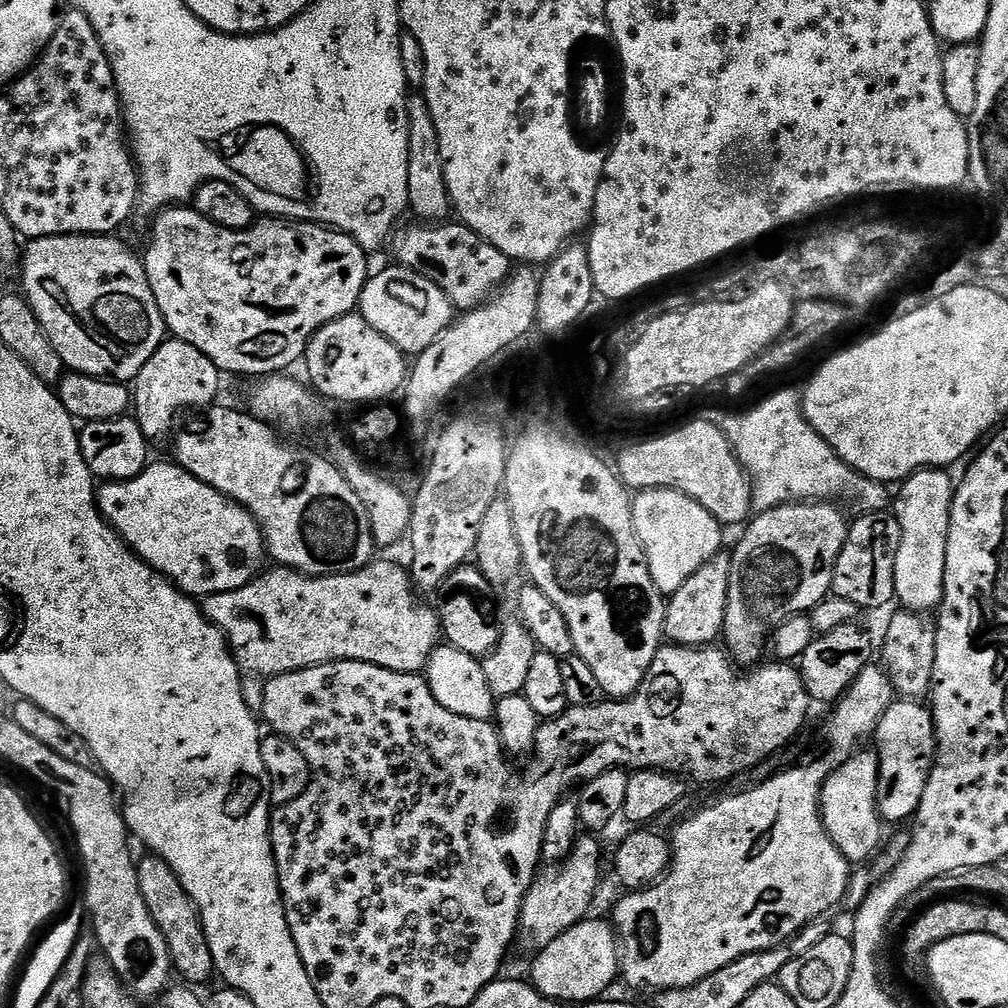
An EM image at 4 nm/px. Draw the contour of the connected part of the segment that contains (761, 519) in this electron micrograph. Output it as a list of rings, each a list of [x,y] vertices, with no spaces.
[[[832,502],[779,504],[776,508],[753,515],[743,529],[744,537],[730,552],[729,590],[722,633],[723,647],[737,665],[759,665],[762,660],[760,655],[766,652],[766,645],[776,627],[786,622],[786,618],[811,613],[832,592],[834,566],[838,562],[838,554],[842,554],[850,527],[849,517],[844,517],[836,508],[839,507]]]

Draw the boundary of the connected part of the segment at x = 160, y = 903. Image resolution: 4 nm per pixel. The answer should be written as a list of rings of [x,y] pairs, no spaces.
[[[151,854],[139,857],[136,873],[138,890],[142,890],[142,898],[146,898],[146,910],[150,910],[150,918],[154,918],[154,926],[158,926],[158,930],[162,930],[162,938],[166,938],[175,975],[181,976],[184,979],[181,981],[192,986],[213,979],[216,967],[214,958],[210,954],[210,942],[206,942],[206,934],[202,930],[198,910],[190,894],[186,894],[182,882],[178,882],[178,874],[170,870],[170,866],[163,858]]]

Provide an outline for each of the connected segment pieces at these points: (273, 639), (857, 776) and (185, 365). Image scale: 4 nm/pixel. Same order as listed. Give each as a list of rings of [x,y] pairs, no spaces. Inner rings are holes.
[[[376,558],[358,570],[333,576],[307,576],[283,566],[273,569],[238,590],[219,592],[202,600],[204,617],[228,640],[241,673],[271,678],[336,660],[366,662],[395,672],[420,674],[427,669],[433,650],[442,640],[440,617],[433,605],[431,608],[419,600],[418,589],[405,565],[403,568],[392,560]]]
[[[857,750],[849,756],[844,764],[838,764],[826,778],[824,789],[820,792],[820,819],[824,822],[824,828],[828,832],[829,838],[838,846],[838,850],[850,862],[864,862],[868,855],[880,844],[880,827],[882,821],[880,811],[876,809],[876,799],[878,798],[878,758],[875,751]]]
[[[165,339],[158,350],[154,350],[150,362],[142,366],[131,389],[131,407],[144,437],[149,442],[162,439],[171,430],[180,408],[207,409],[213,403],[211,400],[220,392],[220,379],[220,369],[214,366],[214,362],[210,362],[210,358],[206,358],[206,354],[202,354],[202,350],[190,346],[190,342]]]

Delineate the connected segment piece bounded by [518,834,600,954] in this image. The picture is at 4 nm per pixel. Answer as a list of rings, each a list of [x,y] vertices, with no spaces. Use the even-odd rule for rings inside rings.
[[[581,835],[568,860],[544,870],[548,872],[541,871],[533,880],[520,911],[518,929],[519,943],[524,943],[529,953],[535,954],[550,946],[554,938],[566,934],[566,930],[579,924],[591,913],[588,911],[592,908],[592,899],[600,888],[600,844],[592,836],[595,835]]]

